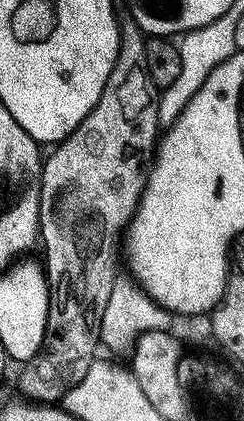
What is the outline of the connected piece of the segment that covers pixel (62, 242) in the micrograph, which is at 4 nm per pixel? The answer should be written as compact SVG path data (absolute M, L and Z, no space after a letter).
M132 17L126 18L120 29L119 53L115 57L111 77L107 77L107 85L103 85L103 93L99 93L99 101L95 101L95 109L91 109L81 124L50 150L53 151L50 155L48 152L44 156L41 164L41 187L37 191L41 226L39 243L42 248L45 246L43 270L49 282L49 312L41 348L20 368L21 376L17 379L18 389L25 394L22 396L38 405L60 404L64 396L83 381L93 361L98 358L100 321L110 300L112 286L119 279L117 251L119 255L123 236L137 211L159 142L159 90L148 72L147 36Z

